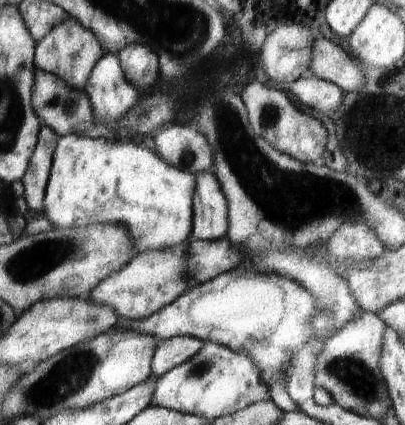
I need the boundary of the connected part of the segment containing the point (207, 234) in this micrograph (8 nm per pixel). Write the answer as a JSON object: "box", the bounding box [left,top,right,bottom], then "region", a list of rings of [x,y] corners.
{"box":[191,172,228,241],"region":[[[208,172],[197,173],[197,190],[193,200],[191,237],[214,241],[228,234],[228,199],[219,179]]]}

